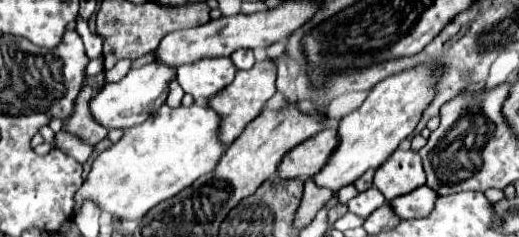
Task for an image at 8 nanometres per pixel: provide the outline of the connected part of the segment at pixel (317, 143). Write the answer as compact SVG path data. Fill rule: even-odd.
M321 130L315 136L303 140L303 144L291 148L287 156L279 162L277 174L279 178L301 178L307 180L315 176L323 164L329 160L331 150L337 146L335 130Z

